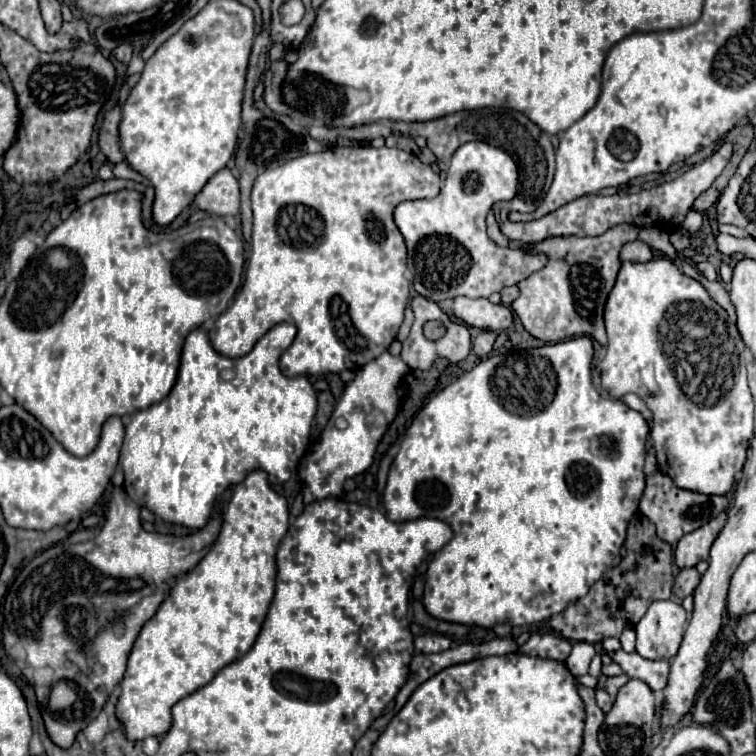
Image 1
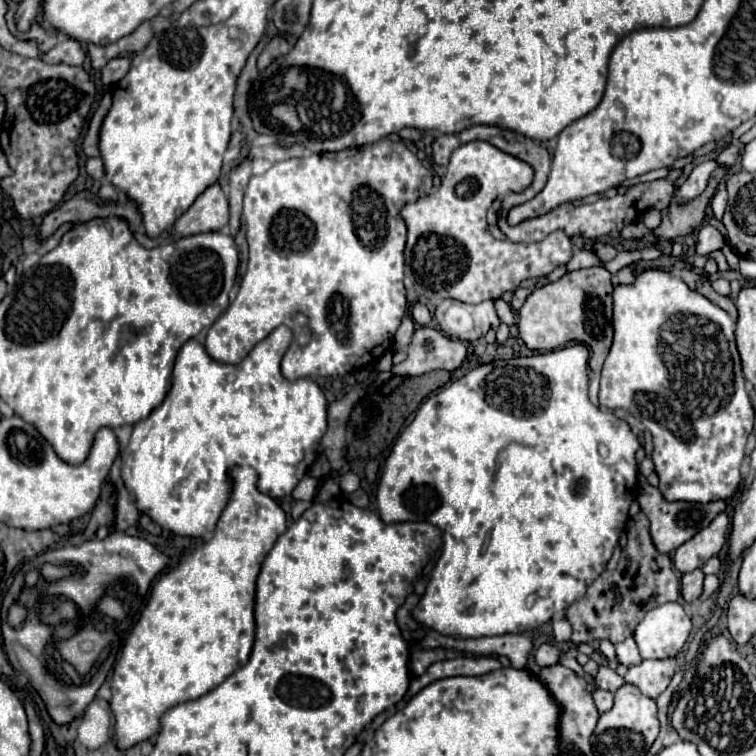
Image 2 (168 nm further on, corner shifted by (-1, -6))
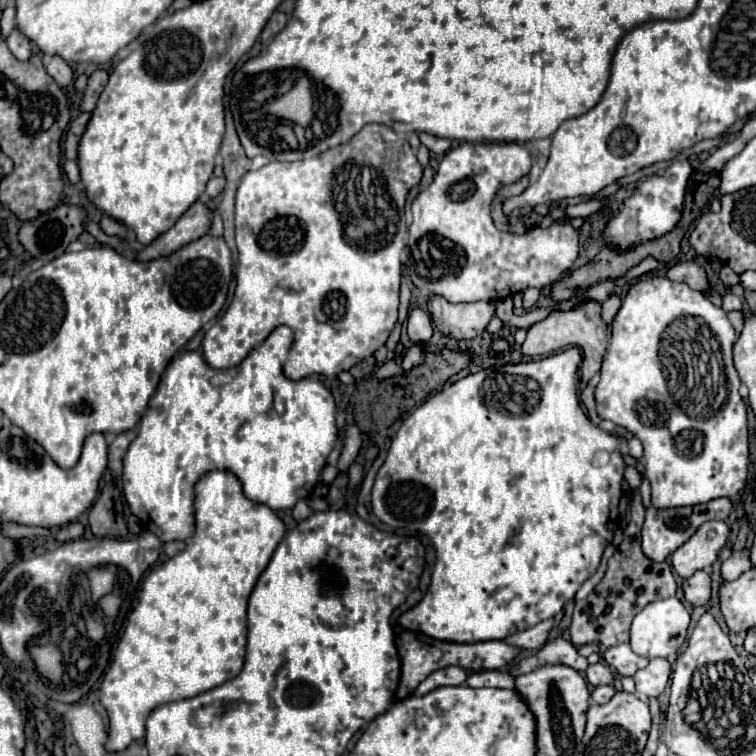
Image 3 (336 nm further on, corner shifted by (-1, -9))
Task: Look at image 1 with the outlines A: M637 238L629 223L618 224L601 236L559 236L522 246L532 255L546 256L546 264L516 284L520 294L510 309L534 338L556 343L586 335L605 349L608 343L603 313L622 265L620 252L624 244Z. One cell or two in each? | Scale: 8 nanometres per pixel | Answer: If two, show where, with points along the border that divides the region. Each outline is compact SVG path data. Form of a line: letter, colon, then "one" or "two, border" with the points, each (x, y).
A: one

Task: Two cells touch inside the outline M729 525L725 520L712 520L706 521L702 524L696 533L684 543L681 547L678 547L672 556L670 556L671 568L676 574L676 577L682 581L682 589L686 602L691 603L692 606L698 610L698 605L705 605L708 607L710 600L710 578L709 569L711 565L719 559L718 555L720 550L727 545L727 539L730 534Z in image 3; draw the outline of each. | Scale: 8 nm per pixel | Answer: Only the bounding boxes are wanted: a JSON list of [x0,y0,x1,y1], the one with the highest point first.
[[669,520,730,581],[682,570,710,610]]

